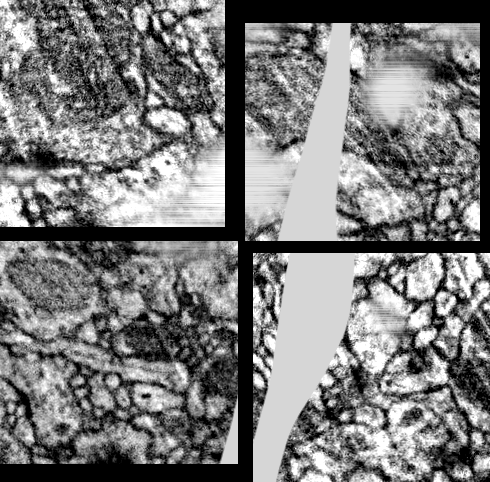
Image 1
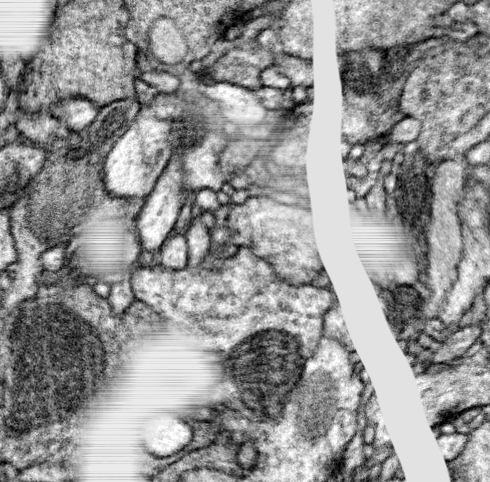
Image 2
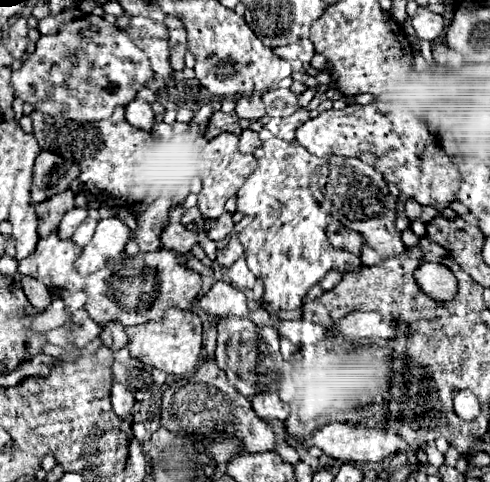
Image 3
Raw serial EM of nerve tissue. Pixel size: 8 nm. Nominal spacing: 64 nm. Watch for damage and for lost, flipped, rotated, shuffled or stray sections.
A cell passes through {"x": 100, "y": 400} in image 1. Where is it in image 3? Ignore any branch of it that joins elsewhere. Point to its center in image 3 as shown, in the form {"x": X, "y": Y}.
{"x": 302, "y": 49}

